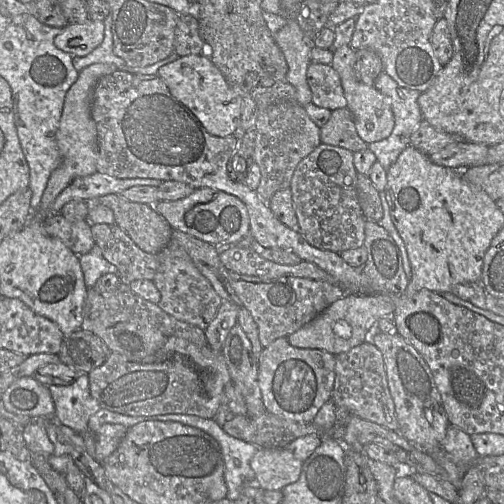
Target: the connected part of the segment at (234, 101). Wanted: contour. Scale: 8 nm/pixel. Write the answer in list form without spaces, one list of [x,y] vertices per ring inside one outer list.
[[[207,53],[179,57],[161,66],[157,75],[166,83],[170,93],[185,104],[200,120],[208,133],[217,137],[238,136],[243,95],[227,83]]]

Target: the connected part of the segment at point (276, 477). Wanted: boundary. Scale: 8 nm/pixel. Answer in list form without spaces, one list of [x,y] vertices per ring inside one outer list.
[[[258,448],[250,461],[256,483],[264,490],[282,490],[296,482],[302,462],[287,448]]]

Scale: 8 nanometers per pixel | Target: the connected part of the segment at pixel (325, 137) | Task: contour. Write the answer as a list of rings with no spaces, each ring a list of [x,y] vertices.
[[[347,107],[331,112],[327,123],[320,127],[320,140],[323,144],[341,147],[351,152],[368,148],[368,144],[358,135],[354,117]]]

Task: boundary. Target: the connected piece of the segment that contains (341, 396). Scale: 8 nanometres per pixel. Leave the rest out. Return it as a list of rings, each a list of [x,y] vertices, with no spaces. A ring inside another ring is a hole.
[[[365,341],[349,351],[335,355],[335,358],[336,376],[331,401],[352,415],[398,431],[395,403],[388,386],[381,351],[373,343]]]

